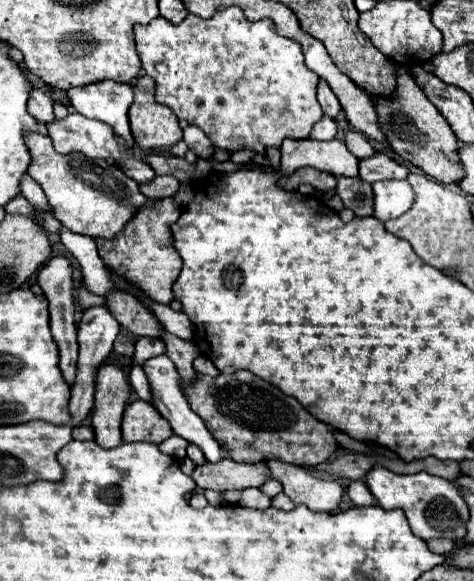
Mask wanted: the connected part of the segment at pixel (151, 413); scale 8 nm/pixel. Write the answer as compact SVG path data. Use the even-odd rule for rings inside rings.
M136 400L126 408L124 420L122 420L122 440L124 442L160 444L172 434L174 432L168 420L164 420L150 402Z

